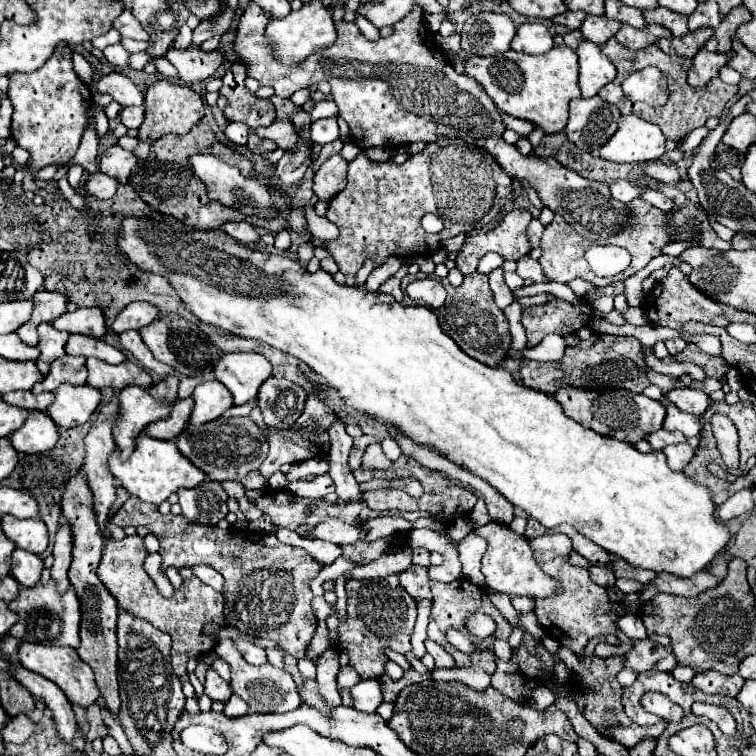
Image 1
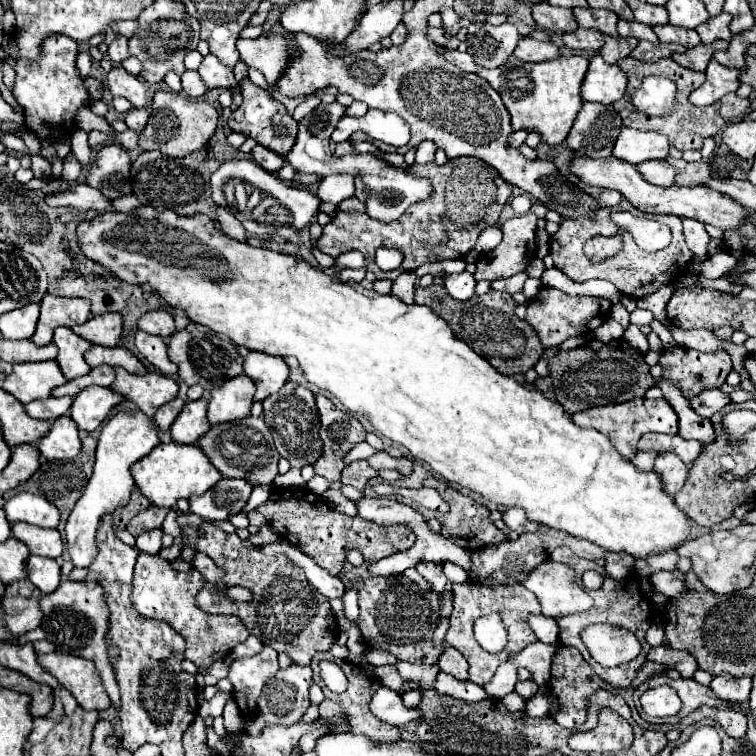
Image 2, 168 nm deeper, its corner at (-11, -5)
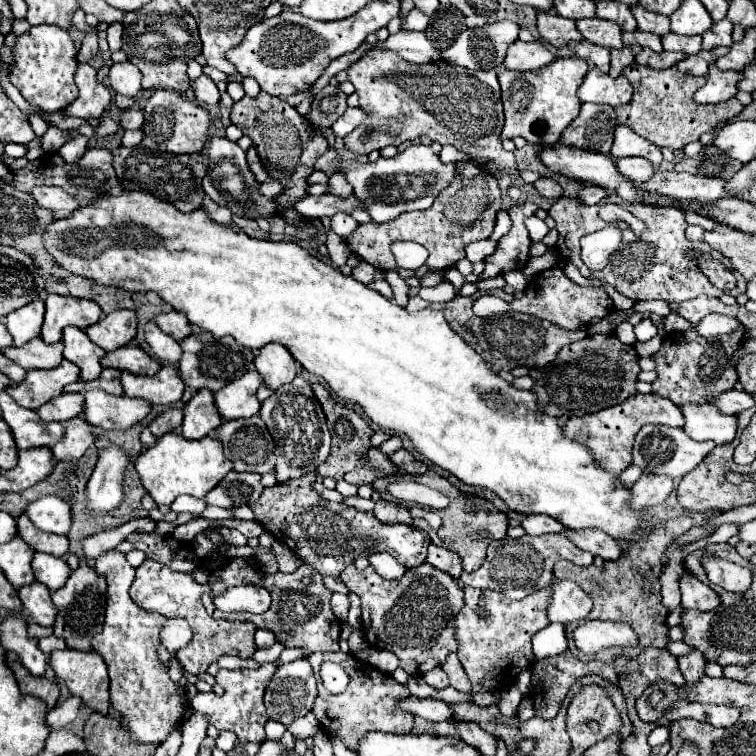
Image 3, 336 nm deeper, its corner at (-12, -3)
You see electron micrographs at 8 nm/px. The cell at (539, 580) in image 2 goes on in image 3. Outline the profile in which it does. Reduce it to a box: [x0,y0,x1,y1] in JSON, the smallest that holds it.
[548,579,592,623]

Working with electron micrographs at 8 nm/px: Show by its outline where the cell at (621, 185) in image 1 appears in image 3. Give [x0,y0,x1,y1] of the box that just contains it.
[578,185,608,205]

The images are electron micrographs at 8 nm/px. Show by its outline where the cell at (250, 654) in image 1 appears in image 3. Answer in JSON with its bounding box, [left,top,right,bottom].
[190,663,276,741]

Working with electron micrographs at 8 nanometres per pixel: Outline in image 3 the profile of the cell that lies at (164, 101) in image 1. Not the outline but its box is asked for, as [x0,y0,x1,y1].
[142,89,210,155]

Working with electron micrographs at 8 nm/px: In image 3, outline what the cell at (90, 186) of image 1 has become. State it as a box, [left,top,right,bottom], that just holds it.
[32,187,80,217]

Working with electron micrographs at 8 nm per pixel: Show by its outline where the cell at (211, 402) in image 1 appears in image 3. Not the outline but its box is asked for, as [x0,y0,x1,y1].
[214,371,262,419]

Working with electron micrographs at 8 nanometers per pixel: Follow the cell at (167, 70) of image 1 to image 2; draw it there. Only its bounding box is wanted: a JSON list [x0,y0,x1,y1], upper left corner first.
[181,71,209,99]

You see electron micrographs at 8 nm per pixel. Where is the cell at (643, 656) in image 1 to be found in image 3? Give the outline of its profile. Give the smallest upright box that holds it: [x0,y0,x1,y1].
[678,649,706,681]

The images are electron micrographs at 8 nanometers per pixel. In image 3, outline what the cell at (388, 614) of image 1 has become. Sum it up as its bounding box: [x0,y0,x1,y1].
[340,563,464,675]

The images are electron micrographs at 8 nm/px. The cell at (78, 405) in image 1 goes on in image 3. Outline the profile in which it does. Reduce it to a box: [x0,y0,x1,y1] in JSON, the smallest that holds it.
[84,389,150,429]

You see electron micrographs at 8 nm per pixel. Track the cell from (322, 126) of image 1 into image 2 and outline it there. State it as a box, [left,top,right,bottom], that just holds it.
[331,109,409,147]

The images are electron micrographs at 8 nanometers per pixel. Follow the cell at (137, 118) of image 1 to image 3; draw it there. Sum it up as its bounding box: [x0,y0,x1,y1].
[120,109,144,129]

